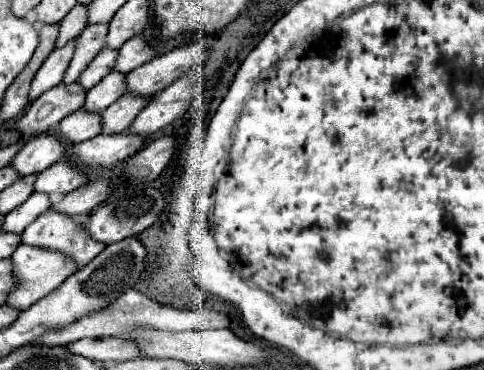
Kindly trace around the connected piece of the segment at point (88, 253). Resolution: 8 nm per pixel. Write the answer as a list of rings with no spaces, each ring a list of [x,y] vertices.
[[[55,211],[39,215],[21,233],[21,243],[49,251],[59,251],[71,257],[79,269],[85,267],[105,249],[103,243],[89,239],[87,233],[81,229],[81,225],[75,223],[75,219]]]

